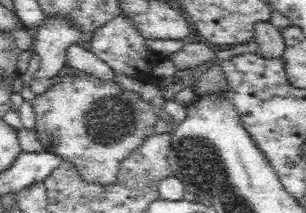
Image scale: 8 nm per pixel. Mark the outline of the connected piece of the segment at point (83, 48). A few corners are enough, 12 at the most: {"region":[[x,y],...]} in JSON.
{"region":[[86,46],[67,48],[73,69],[115,81],[116,74]]}

